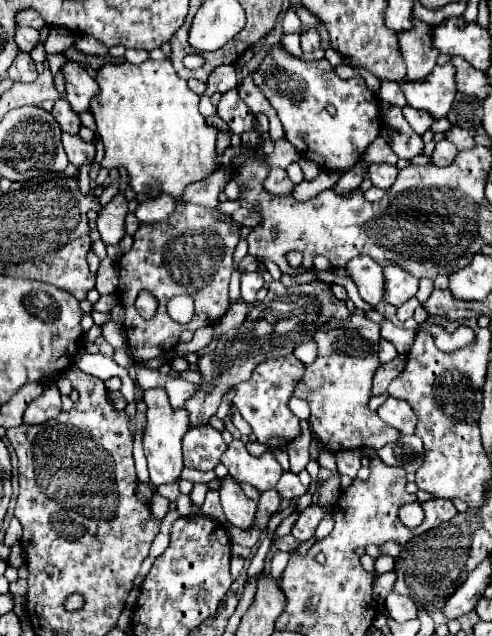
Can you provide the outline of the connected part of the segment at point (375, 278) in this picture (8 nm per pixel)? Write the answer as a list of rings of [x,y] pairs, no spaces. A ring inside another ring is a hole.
[[[360,255],[358,259],[350,259],[350,263],[346,263],[346,271],[356,283],[360,297],[376,307],[382,301],[382,267],[378,267],[374,259]]]

